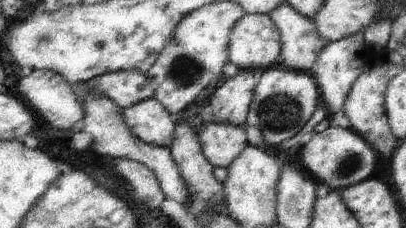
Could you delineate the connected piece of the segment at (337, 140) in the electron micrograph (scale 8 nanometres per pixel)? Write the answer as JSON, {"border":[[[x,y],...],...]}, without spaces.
{"border":[[[327,128],[325,132],[317,134],[303,150],[301,150],[303,166],[321,182],[335,188],[337,191],[347,189],[363,180],[374,177],[379,155],[359,134],[347,128]]]}

